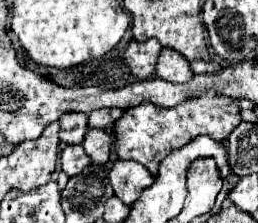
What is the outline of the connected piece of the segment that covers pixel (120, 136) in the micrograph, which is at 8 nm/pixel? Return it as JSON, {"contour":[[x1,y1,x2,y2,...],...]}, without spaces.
{"contour":[[205,91,205,95,197,95,197,99,185,99,183,103,171,109,163,109,153,103,141,103,133,109,125,109,121,119,117,119,117,125,113,125,115,151,119,159,133,159,145,165,151,175,157,175,159,161,173,149,183,147,197,135,209,135,217,141,225,141,229,137,229,131,233,131,239,123,241,117,235,101,215,91]]}

